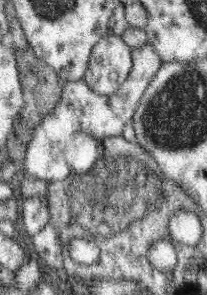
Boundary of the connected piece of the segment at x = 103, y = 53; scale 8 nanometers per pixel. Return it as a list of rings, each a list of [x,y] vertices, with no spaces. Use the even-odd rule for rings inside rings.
[[[104,35],[89,56],[84,82],[101,95],[114,94],[132,69],[132,48],[121,36]]]

